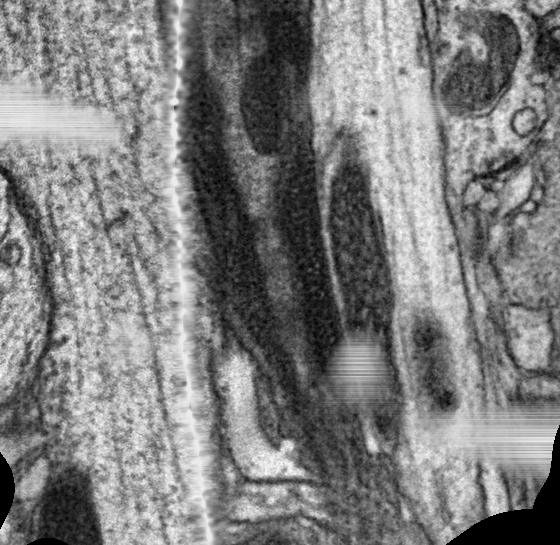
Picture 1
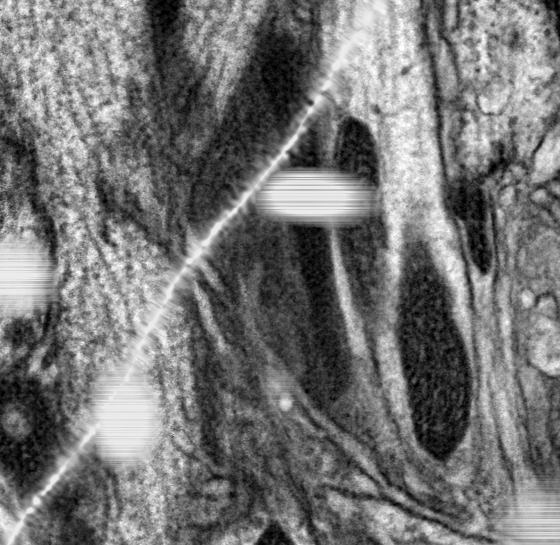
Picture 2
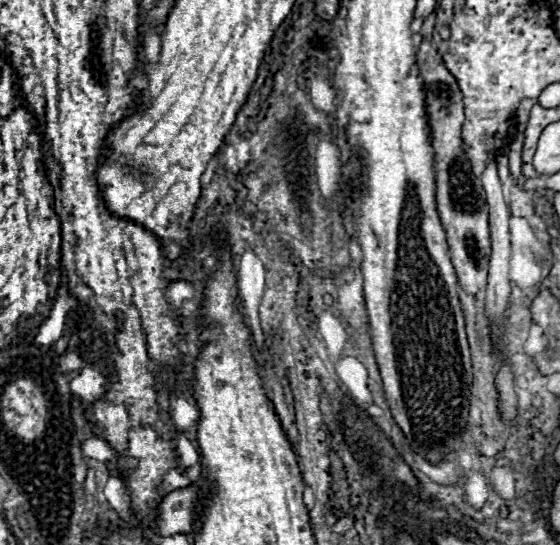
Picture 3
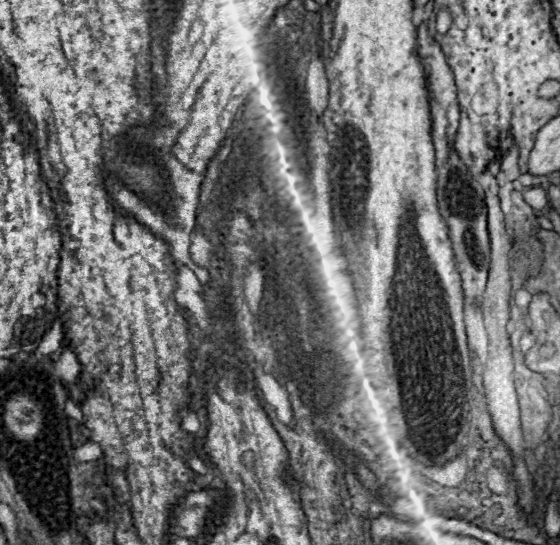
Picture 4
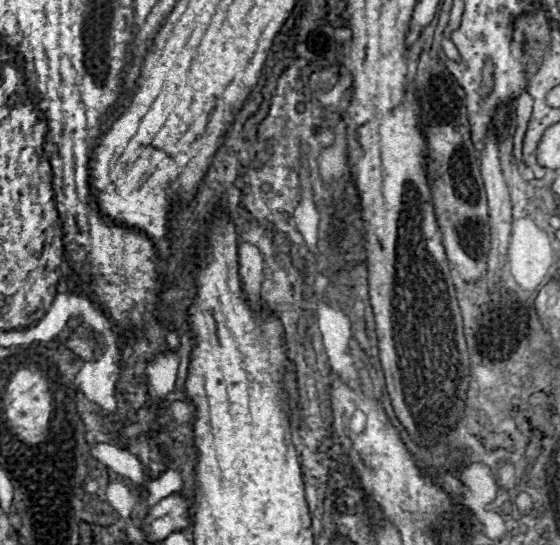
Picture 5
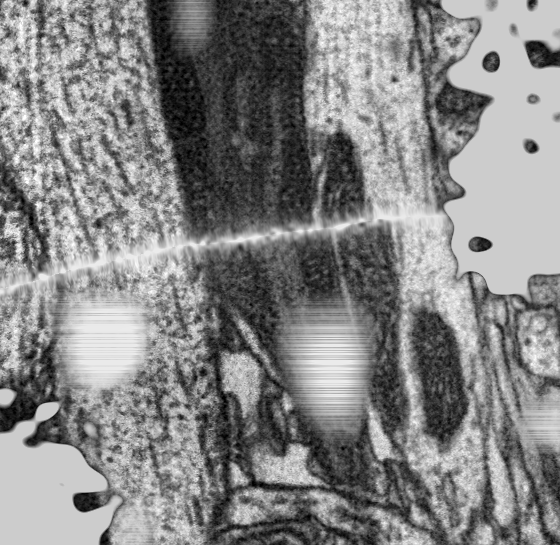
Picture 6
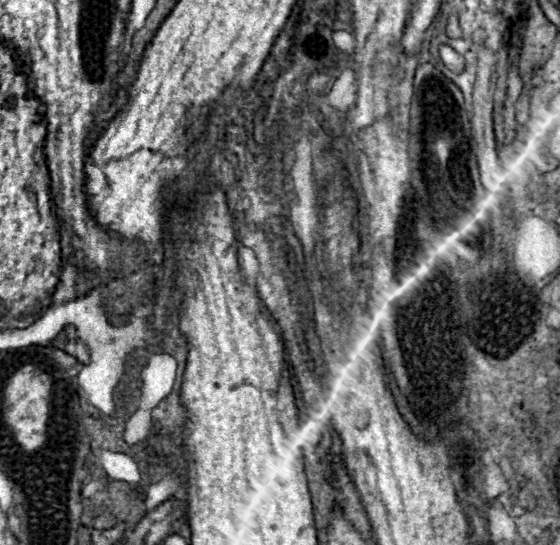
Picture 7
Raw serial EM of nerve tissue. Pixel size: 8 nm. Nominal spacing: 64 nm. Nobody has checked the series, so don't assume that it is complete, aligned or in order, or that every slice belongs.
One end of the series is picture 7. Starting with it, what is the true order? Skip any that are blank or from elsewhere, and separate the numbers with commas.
7, 5, 3, 4, 2, 6, 1

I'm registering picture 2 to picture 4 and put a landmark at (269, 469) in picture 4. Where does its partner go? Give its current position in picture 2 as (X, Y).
(271, 458)

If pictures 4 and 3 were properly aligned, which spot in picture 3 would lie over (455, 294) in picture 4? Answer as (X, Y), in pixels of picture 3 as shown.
(457, 299)

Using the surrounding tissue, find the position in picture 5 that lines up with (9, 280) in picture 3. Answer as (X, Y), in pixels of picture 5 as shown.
(9, 280)

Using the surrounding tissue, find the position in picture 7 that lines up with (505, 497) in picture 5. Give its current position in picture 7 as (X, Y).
(508, 493)

